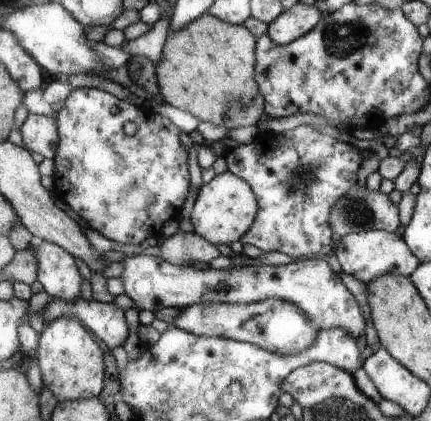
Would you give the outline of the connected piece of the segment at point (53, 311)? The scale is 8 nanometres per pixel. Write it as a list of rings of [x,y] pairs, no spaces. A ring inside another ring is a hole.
[[[82,297],[77,302],[51,298],[45,306],[44,321],[53,322],[59,316],[75,316],[77,320],[83,320],[85,327],[99,336],[99,340],[103,340],[111,351],[130,343],[124,311],[117,304],[85,300]]]

